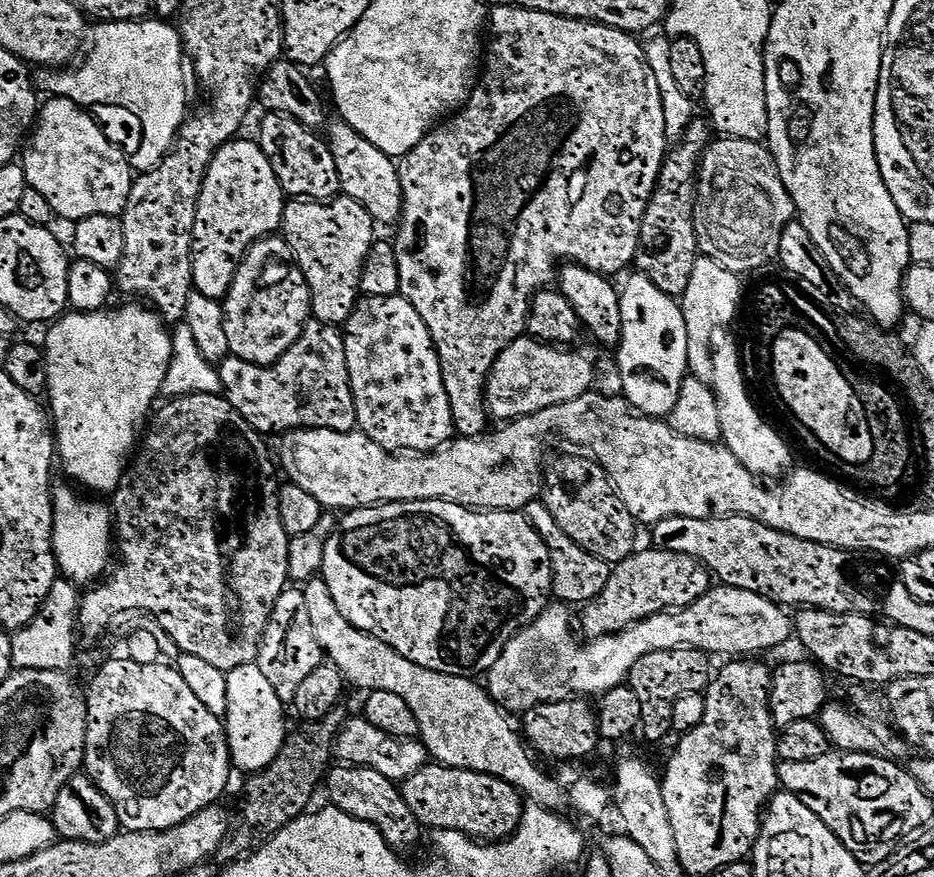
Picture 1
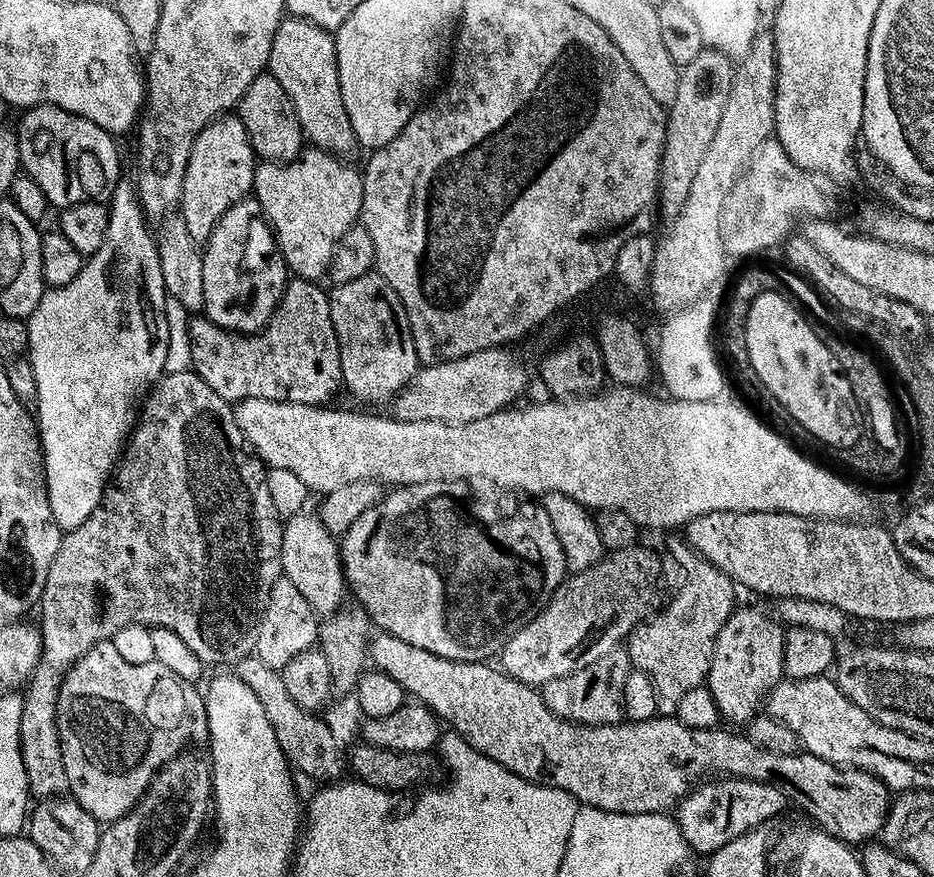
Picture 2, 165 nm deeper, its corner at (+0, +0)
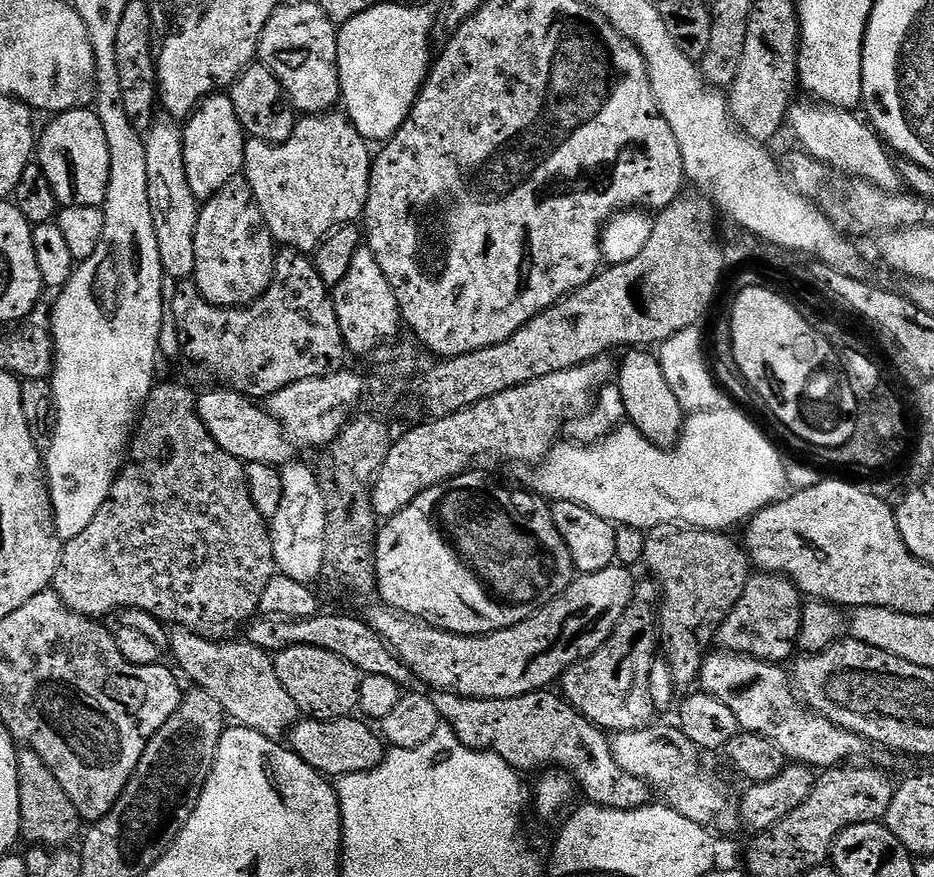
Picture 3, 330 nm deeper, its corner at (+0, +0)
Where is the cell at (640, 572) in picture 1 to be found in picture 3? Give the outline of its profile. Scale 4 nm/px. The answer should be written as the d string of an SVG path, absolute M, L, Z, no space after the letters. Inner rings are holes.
M613 566L598 570L598 574L580 574L561 596L552 597L551 602L532 615L529 620L518 622L501 632L491 632L488 636L460 636L457 632L444 632L413 620L402 612L394 612L387 606L372 608L366 613L368 625L388 643L388 647L408 667L409 673L424 684L429 684L436 692L453 692L465 700L501 700L518 698L522 694L547 689L551 682L559 681L564 670L584 660L598 651L610 638L614 626L624 616L626 606L630 606L636 592L637 581L627 567Z

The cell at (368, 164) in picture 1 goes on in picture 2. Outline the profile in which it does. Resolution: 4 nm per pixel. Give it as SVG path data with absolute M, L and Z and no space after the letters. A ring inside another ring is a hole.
M285 19L274 38L268 66L270 75L290 94L309 145L341 158L357 151L354 126L350 114L346 114L346 102L342 102L336 38L329 29L319 28L308 20Z

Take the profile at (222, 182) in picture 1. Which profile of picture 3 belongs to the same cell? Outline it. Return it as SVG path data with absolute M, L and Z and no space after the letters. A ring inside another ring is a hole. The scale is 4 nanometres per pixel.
M217 94L203 100L182 128L186 182L197 201L209 200L226 182L237 179L244 170L246 133L234 114L231 95Z

